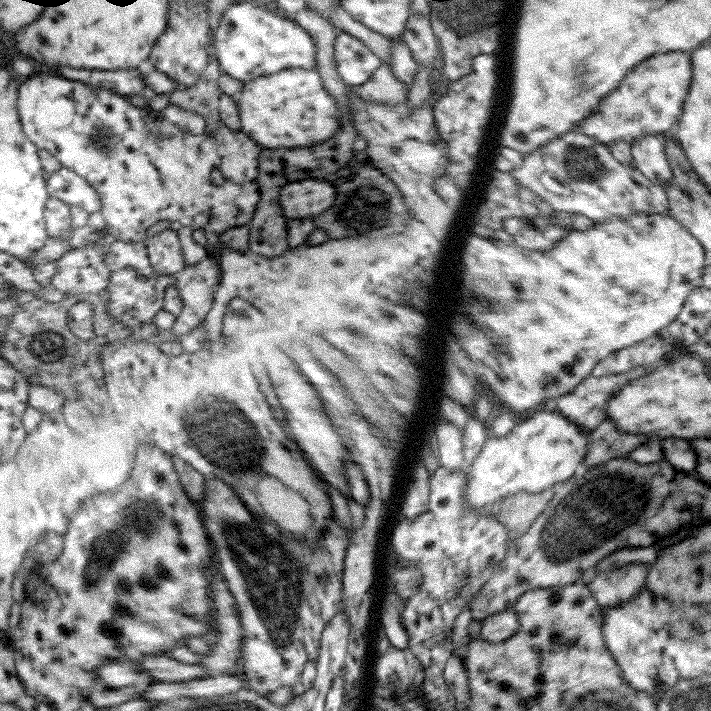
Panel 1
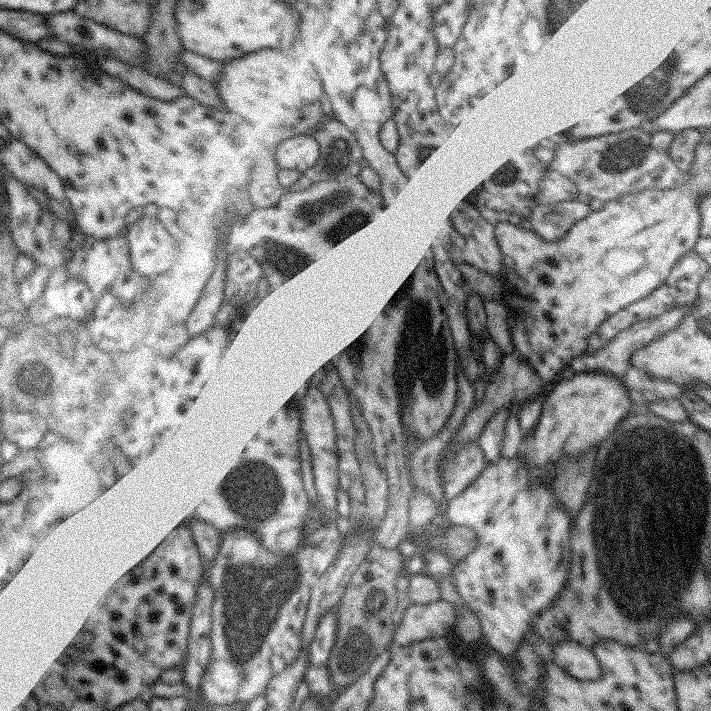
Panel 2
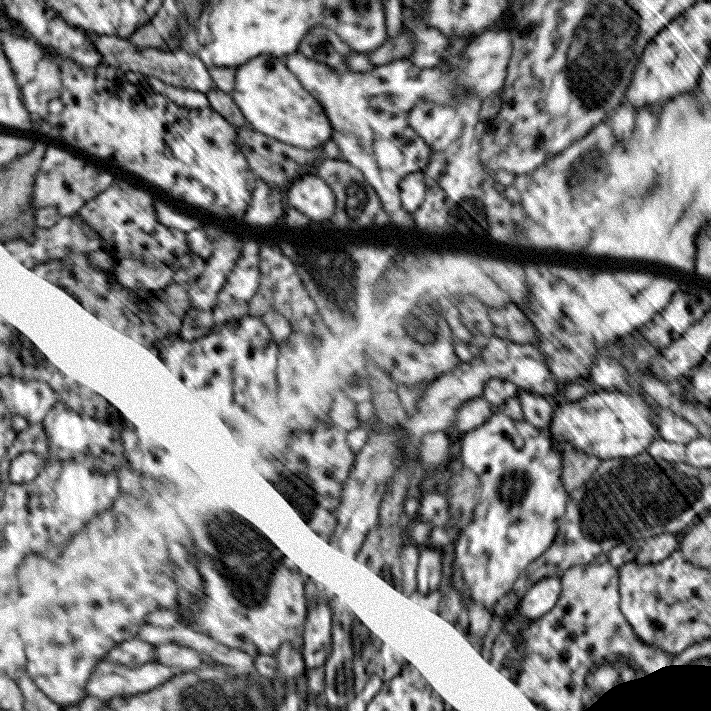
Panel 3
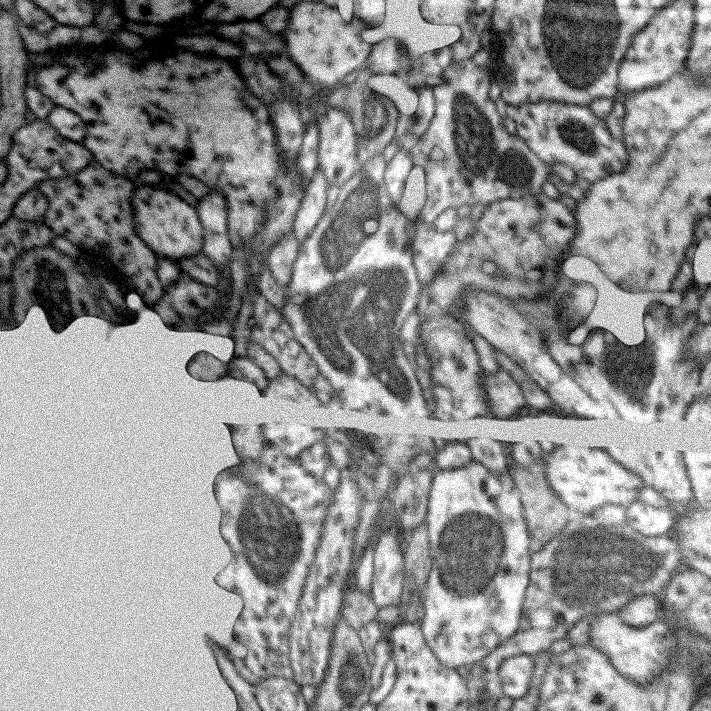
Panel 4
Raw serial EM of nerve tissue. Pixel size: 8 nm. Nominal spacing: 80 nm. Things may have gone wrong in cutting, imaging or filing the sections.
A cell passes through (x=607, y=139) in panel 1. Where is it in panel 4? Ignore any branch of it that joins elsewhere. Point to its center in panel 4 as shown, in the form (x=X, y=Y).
(x=660, y=51)

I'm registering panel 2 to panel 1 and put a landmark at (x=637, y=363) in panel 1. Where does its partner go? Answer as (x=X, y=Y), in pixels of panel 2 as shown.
(x=637, y=324)

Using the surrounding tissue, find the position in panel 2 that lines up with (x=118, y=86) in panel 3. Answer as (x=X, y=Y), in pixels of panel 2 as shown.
(x=56, y=61)

